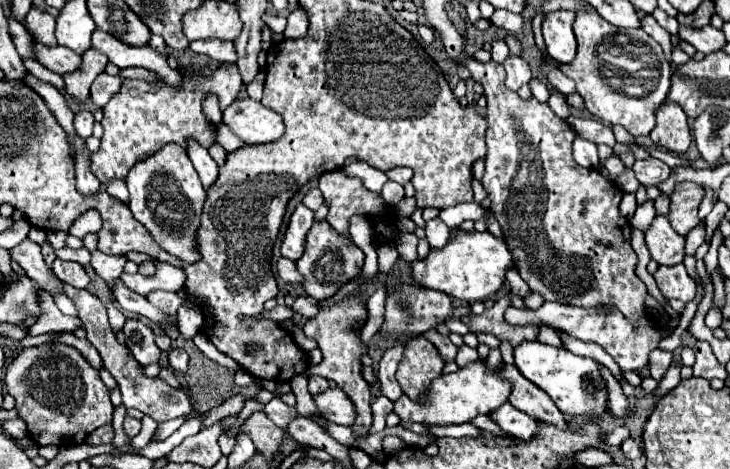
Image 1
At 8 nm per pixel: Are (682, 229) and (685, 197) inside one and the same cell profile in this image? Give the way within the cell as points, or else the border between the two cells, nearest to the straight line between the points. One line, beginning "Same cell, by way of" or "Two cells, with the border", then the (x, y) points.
Same cell, by way of (681, 211)

